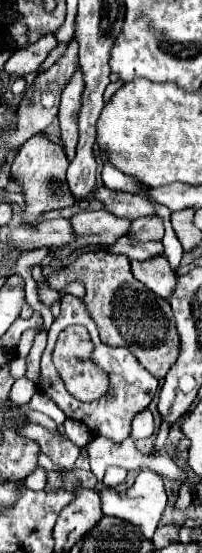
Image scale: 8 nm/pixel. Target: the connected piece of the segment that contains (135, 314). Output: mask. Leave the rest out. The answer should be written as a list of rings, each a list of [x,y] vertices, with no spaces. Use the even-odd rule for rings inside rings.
[[[103,249],[83,251],[73,263],[47,277],[47,283],[61,295],[65,295],[63,289],[73,281],[85,285],[85,295],[81,301],[87,305],[87,313],[91,313],[101,341],[111,347],[131,349],[131,353],[149,373],[153,373],[157,379],[163,379],[177,359],[179,339],[175,331],[175,319],[169,303],[163,297],[157,297],[143,283],[131,277],[129,259],[125,255],[107,253]]]

